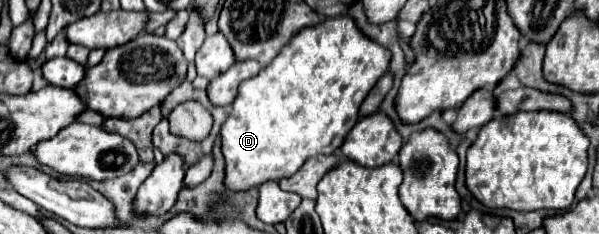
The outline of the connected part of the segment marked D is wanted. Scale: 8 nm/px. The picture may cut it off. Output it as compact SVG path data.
M336 16L318 22L316 26L302 28L282 48L270 66L262 68L258 76L242 82L238 96L232 104L232 114L222 124L222 154L226 158L226 186L230 190L248 190L268 180L292 176L306 158L316 154L338 152L346 134L358 122L360 104L372 86L390 68L392 52L370 40L354 22L352 16Z

